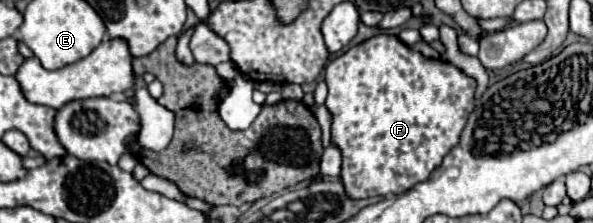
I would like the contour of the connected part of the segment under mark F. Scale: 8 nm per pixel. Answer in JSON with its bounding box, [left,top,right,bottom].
[325,35,475,199]

